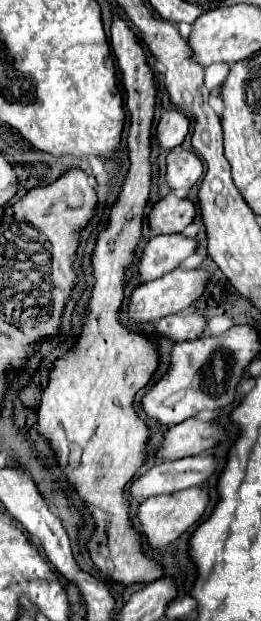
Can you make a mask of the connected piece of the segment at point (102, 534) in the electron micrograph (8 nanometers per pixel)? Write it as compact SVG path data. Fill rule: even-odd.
M115 18L111 26L111 46L125 92L125 106L131 116L131 126L127 132L131 166L123 188L111 206L109 222L95 240L91 254L95 282L87 310L83 314L81 334L77 336L71 352L57 358L49 370L49 382L39 406L37 430L51 444L57 466L63 472L71 462L75 464L75 484L79 484L75 492L85 502L85 508L95 522L95 530L87 540L87 552L93 564L99 572L103 572L105 578L123 586L131 586L149 584L161 578L161 568L141 552L141 540L129 524L129 508L127 500L123 498L123 488L145 460L145 444L149 438L149 428L133 408L133 394L137 394L137 390L149 382L157 368L159 352L141 332L123 328L117 318L117 310L123 300L123 286L127 280L125 268L131 264L133 250L141 238L143 210L151 186L149 136L155 88L137 36L129 30L127 22L119 18Z

